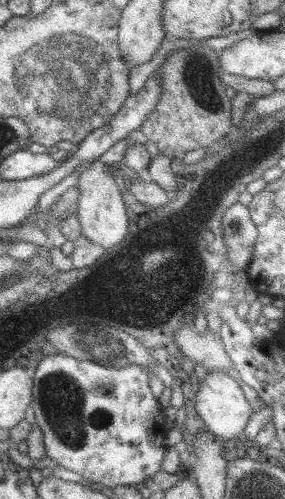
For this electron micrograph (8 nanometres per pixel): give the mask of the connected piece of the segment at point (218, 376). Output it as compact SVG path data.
M207 372L198 383L198 389L193 393L194 410L206 426L207 432L220 438L224 443L242 436L242 431L252 412L249 403L244 399L239 382L235 376L224 372Z

